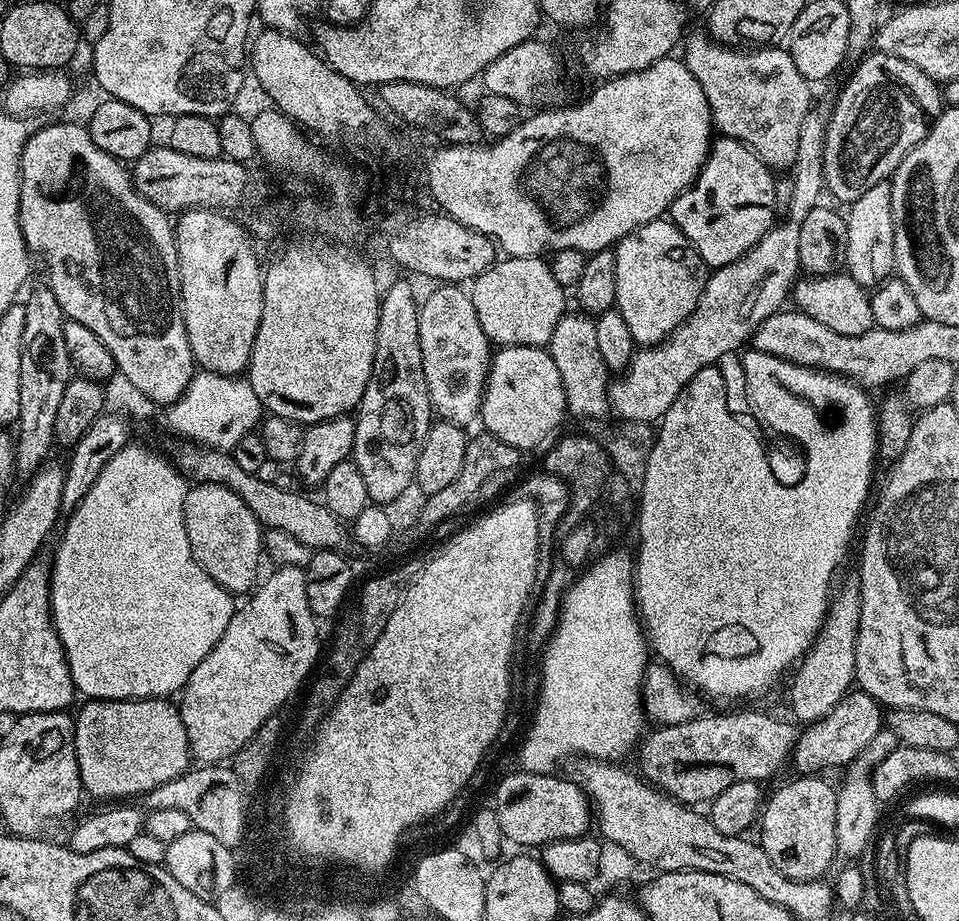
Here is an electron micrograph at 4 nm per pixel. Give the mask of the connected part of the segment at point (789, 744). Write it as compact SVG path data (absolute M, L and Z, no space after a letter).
M736 712L730 716L707 716L707 714L701 714L694 720L687 720L681 724L665 724L655 729L657 732L649 731L647 735L641 739L638 745L638 751L635 753L636 764L640 767L639 775L643 777L647 783L651 784L653 788L664 793L665 796L672 797L673 800L679 800L681 804L685 806L700 806L696 804L707 805L714 798L718 798L718 794L722 794L722 790L726 790L728 786L734 786L734 782L750 782L751 780L757 782L765 782L784 763L788 760L788 755L793 755L794 749L798 744L798 732L795 732L790 725L784 720L775 720L772 716L767 716L764 712Z

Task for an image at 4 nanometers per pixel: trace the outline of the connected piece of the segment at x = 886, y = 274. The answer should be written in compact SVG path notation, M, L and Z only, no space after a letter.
M890 183L870 186L862 198L858 198L847 209L846 258L843 267L847 275L854 278L865 290L875 290L893 275L896 267L894 258L894 224L890 214Z

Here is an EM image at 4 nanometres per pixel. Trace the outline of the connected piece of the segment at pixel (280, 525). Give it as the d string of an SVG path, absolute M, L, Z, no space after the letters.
M184 448L180 452L178 468L185 477L193 476L192 480L197 484L221 484L238 494L265 529L286 530L286 534L298 538L298 542L313 550L336 550L341 547L342 521L324 503L319 499L311 500L300 492L291 492L279 483L259 481L255 472L242 470L242 466L238 466L238 462L234 462L227 451L219 452L216 448Z

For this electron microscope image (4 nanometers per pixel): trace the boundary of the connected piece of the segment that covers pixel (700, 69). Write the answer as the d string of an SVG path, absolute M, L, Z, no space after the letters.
M703 31L700 32L694 33L689 40L687 37L687 39L683 41L682 49L684 48L684 53L682 53L682 59L690 70L690 74L694 74L694 78L698 80L698 86L702 86L702 94L706 96L706 102L712 111L712 122L715 131L719 133L720 136L729 136L730 138L734 138L738 142L745 144L745 146L747 146L747 148L751 150L751 152L753 152L767 168L773 170L779 170L779 168L784 168L780 170L791 169L792 163L795 162L796 155L798 154L798 134L802 134L802 122L806 122L806 114L814 106L814 100L812 100L813 85L805 76L798 74L798 66L794 66L794 58L783 47L756 46L751 50L741 50L736 46L710 42L709 37L705 35Z

